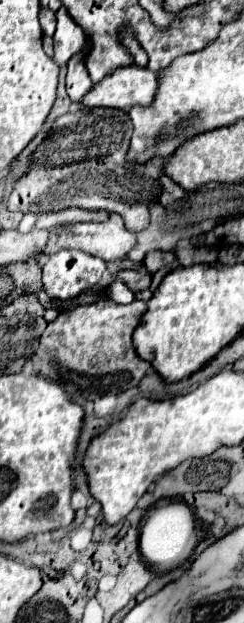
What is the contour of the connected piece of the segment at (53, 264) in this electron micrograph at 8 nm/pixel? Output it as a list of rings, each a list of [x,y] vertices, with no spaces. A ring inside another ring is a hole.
[[[65,249],[51,255],[43,265],[43,285],[49,297],[65,301],[97,285],[105,271],[107,265],[103,259],[77,249]]]

